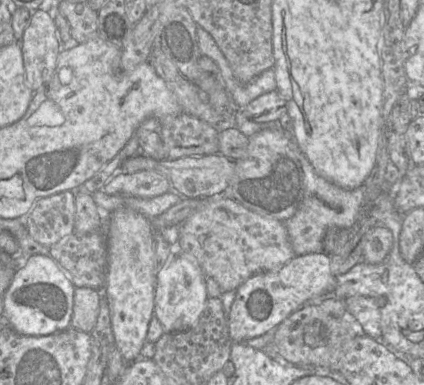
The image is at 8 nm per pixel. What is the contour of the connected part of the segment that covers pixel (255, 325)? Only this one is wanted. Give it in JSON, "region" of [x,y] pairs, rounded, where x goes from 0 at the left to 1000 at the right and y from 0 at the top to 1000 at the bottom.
{"region":[[[767,655],[693,665],[660,696],[606,709],[559,751],[538,818],[540,870],[550,888],[575,891],[625,868],[682,818],[722,790],[757,790],[767,764],[792,743],[792,719],[778,699],[778,665]]]}

